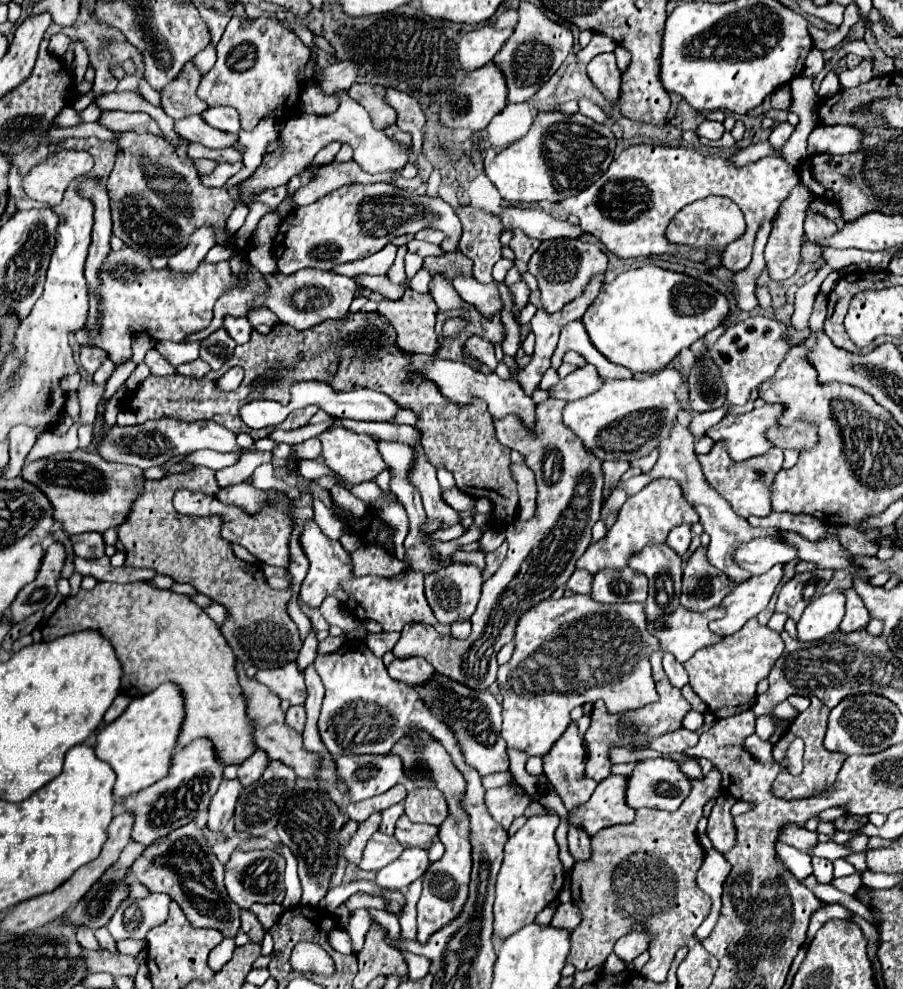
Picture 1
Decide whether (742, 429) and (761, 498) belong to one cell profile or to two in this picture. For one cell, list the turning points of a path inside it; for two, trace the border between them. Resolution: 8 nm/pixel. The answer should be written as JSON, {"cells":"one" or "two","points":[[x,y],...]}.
{"cells":"two","points":[[714,443],[724,443],[731,460],[735,462],[742,462],[743,460],[760,456],[775,448]]}

